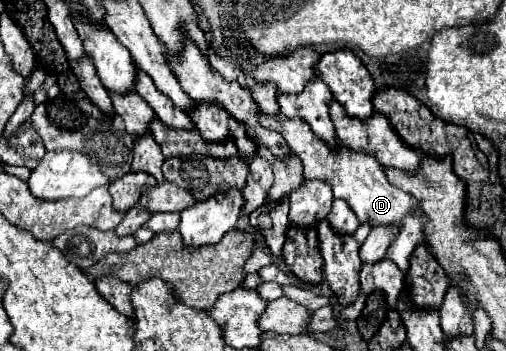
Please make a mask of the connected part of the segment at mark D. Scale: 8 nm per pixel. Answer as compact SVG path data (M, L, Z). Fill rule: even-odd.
M261 114L259 120L265 128L279 132L287 140L293 154L297 154L303 162L305 178L307 180L319 178L327 182L333 188L333 198L345 200L361 224L369 224L371 228L377 228L377 226L397 228L397 234L391 246L387 248L387 258L393 260L401 272L409 270L409 258L413 256L419 244L425 244L431 250L427 234L425 234L427 216L415 214L415 210L419 210L417 200L413 200L413 196L409 196L407 192L395 188L387 180L387 174L381 168L381 164L373 160L373 156L353 156L353 152L349 152L347 148L339 148L337 152L333 152L331 148L327 148L327 144L323 144L323 140L313 136L311 128L303 120L289 120L285 116L271 118L265 114Z

